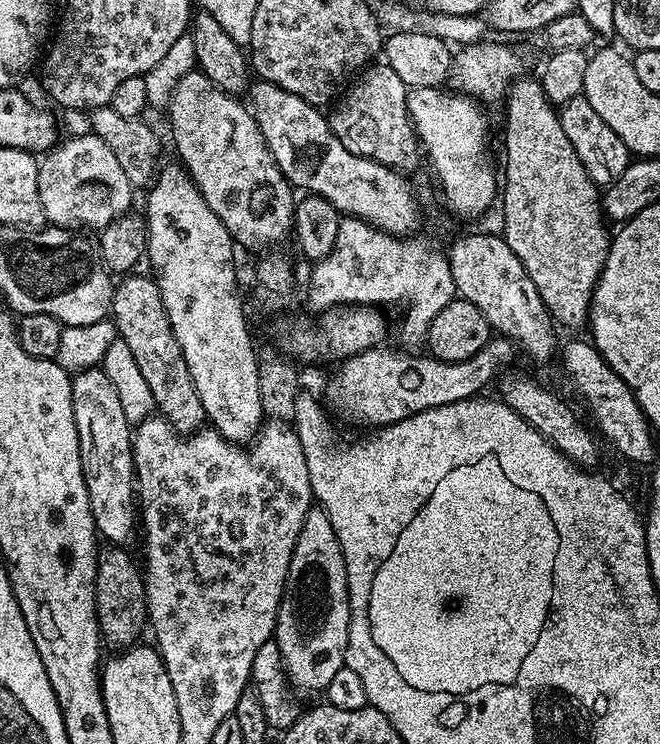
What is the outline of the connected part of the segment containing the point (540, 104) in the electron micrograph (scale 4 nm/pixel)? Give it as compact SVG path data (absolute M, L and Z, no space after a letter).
M517 78L508 87L504 108L504 172L502 168L502 204L504 200L504 241L518 254L530 282L538 290L548 314L557 325L580 328L589 323L592 292L604 269L610 243L602 192L591 180L566 138L559 111L546 98L539 79Z

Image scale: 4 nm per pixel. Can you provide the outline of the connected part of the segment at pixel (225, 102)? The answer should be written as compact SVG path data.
M193 70L176 87L166 115L170 118L170 130L180 156L179 161L199 187L203 200L222 219L222 224L239 247L242 245L250 250L258 250L261 246L291 237L295 225L296 192L278 170L249 105L244 102L239 104L236 100L239 99L233 93L221 90L205 72Z

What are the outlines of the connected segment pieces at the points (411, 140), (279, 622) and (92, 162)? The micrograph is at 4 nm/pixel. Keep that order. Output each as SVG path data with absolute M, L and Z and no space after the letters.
M371 63L331 107L333 110L328 114L331 129L351 153L369 157L405 174L413 174L420 160L422 164L422 148L408 116L408 93L409 89L389 64Z
M313 506L306 514L306 522L302 522L302 530L290 558L284 597L280 599L274 633L276 645L282 654L284 673L288 676L293 693L320 694L330 686L334 674L345 667L344 655L348 649L351 621L342 546L323 507Z
M72 136L66 140L65 144L64 141L57 143L39 161L38 194L42 198L45 221L73 230L106 229L133 207L134 186L126 178L124 161L114 158L110 146L97 136Z

